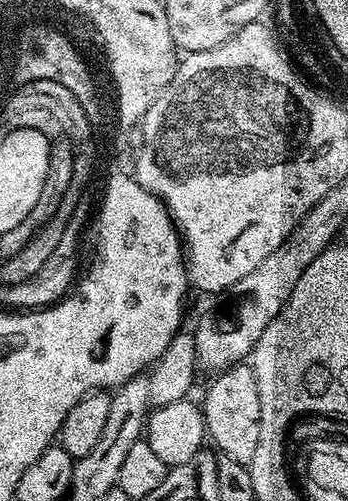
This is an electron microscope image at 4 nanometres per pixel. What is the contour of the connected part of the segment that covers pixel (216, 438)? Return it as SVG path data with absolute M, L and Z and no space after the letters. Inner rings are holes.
M240 364L218 371L212 378L215 379L208 384L201 401L207 438L220 455L250 467L253 455L257 453L257 439L261 433L261 396L257 392L255 373L250 365Z

